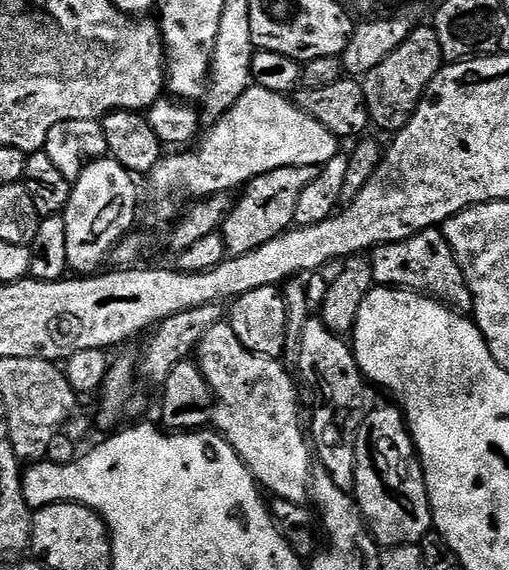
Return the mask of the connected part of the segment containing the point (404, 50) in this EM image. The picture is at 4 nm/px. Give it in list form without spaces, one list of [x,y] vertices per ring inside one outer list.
[[[414,28],[408,39],[404,39],[404,43],[400,43],[400,47],[396,47],[396,51],[392,51],[392,55],[388,55],[388,59],[380,63],[380,67],[372,67],[372,71],[368,71],[361,82],[370,119],[375,126],[379,125],[382,129],[390,129],[389,131],[404,128],[422,102],[426,88],[442,69],[444,58],[440,39],[434,28],[422,28]]]

